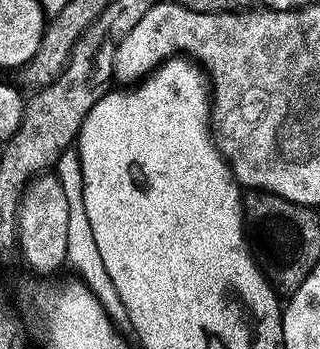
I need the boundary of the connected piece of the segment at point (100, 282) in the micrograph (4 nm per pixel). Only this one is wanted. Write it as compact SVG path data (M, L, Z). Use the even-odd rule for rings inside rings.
M65 151L54 166L54 174L66 193L69 203L70 221L67 224L67 264L73 265L80 272L80 277L85 281L87 288L95 295L105 312L112 319L125 316L124 304L120 302L118 291L114 283L110 283L110 275L106 275L106 267L102 267L102 255L98 255L98 243L94 243L94 231L90 231L90 219L86 219L86 207L84 206L84 184L82 183L82 167L80 166L80 154L75 151Z

